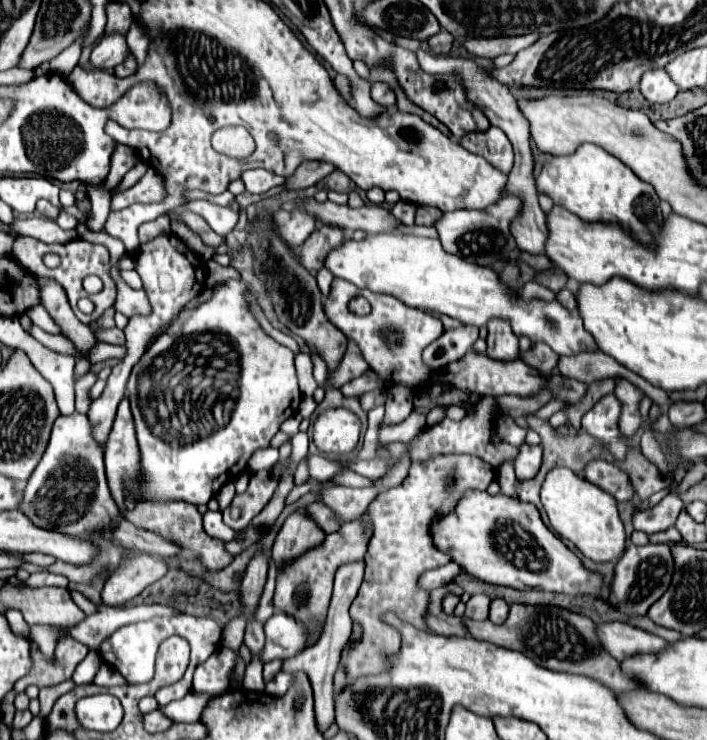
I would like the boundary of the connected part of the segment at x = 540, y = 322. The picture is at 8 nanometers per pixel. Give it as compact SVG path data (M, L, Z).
M401 233L365 235L361 241L349 239L329 251L323 265L333 273L333 277L351 281L359 289L367 287L373 293L393 295L409 307L439 311L465 325L483 327L491 317L509 319L515 335L527 335L533 343L543 341L559 355L597 351L593 335L585 331L577 313L569 315L569 311L559 307L557 301L545 303L541 299L533 299L531 303L525 303L519 293L513 293L499 281L493 269L445 253L437 239Z

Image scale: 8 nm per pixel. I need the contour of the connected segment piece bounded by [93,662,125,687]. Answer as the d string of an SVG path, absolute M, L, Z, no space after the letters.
M102 662L97 671L97 675L95 675L95 679L93 679L93 683L95 685L105 685L105 687L111 687L111 685L123 685L125 681L121 679L121 675L119 672L111 669L110 665Z

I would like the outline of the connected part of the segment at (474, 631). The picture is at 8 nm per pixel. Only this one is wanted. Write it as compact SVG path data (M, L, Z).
M513 603L507 621L501 625L495 625L489 619L473 621L467 617L463 617L463 623L473 639L489 641L493 645L499 645L499 647L505 647L511 651L519 651L549 671L585 675L589 679L595 679L601 685L609 687L611 691L619 691L619 693L639 687L637 681L633 681L621 673L619 661L615 661L611 655L605 653L605 649L601 647L601 643L597 639L595 623L589 617L573 613L569 609L563 609L557 605Z

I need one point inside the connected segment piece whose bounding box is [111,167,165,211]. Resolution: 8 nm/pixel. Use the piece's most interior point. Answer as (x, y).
(149, 188)

